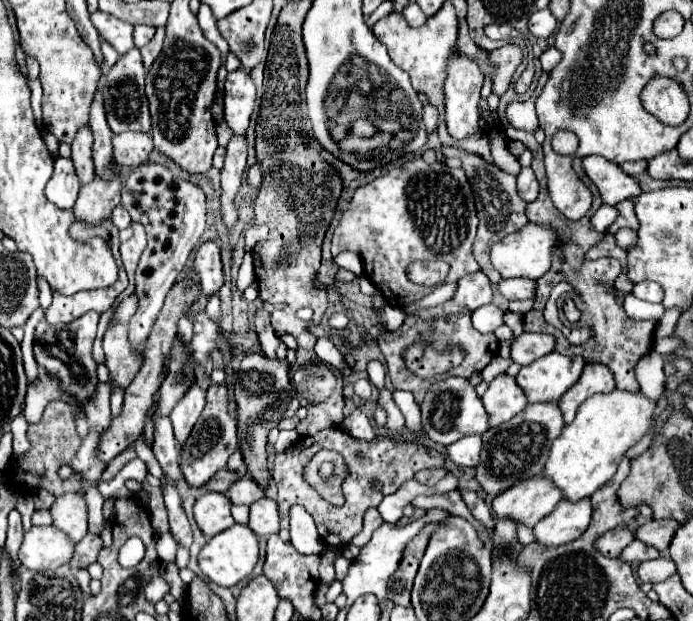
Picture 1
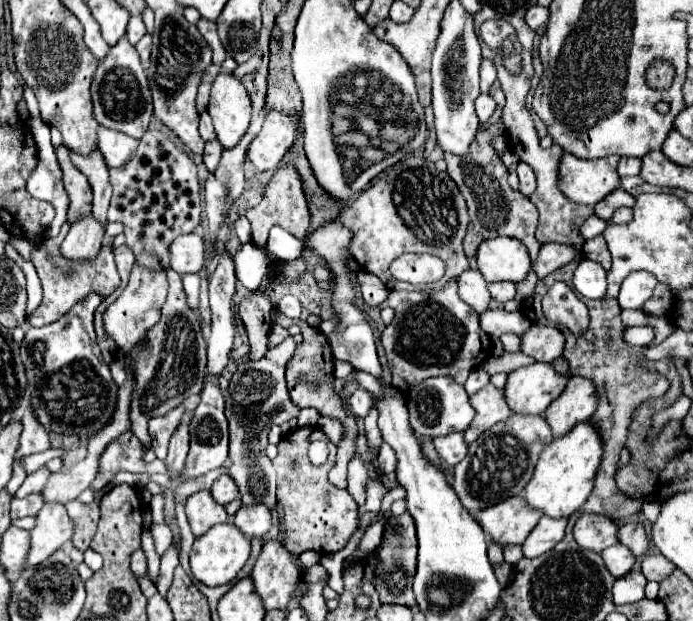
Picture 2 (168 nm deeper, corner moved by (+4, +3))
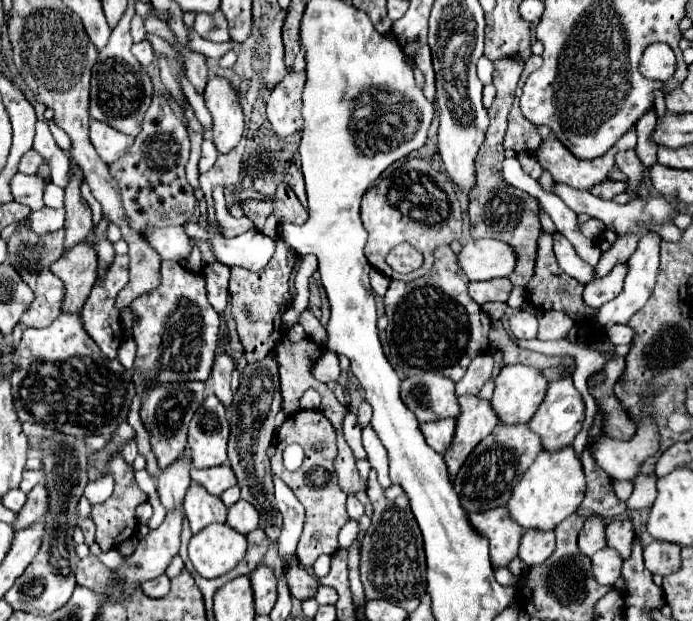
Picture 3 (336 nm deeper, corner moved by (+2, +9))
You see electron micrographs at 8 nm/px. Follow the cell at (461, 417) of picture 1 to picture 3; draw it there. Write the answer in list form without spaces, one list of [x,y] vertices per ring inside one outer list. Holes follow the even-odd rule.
[[[423,372],[419,376],[405,378],[401,382],[401,398],[421,424],[437,422],[443,418],[459,418],[459,414],[461,414],[461,406],[459,406],[457,394],[455,394],[455,382],[439,372]]]

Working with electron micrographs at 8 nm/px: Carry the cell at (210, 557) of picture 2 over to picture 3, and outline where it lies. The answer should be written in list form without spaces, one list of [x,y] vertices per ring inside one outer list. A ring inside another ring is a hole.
[[[211,524],[193,534],[189,560],[203,578],[219,578],[233,570],[247,552],[247,538],[227,524]]]

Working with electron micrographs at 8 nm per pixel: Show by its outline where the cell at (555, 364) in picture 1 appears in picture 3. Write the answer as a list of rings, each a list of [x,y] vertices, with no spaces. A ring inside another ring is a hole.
[[[523,364],[505,366],[495,378],[491,404],[505,424],[529,422],[545,398],[547,386],[547,378],[537,368]]]

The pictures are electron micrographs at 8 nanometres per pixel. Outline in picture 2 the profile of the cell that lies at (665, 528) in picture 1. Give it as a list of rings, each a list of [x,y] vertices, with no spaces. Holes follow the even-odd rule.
[[[639,522],[619,524],[619,528],[617,528],[617,540],[621,544],[625,544],[635,556],[643,556],[649,550],[649,540],[647,540],[645,528]]]

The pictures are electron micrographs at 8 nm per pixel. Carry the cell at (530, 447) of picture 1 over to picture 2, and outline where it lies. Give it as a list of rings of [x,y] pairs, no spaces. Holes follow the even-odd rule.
[[[511,414],[505,422],[499,422],[491,430],[481,434],[469,446],[469,454],[453,470],[453,488],[459,494],[463,506],[469,512],[477,512],[511,496],[519,496],[533,476],[543,446],[551,440],[551,428],[541,414]]]

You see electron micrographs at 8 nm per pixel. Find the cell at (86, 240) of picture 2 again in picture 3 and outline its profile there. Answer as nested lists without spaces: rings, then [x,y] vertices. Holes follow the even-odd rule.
[[[83,240],[75,248],[69,248],[57,262],[51,264],[51,272],[65,284],[63,312],[81,312],[95,280],[97,280],[97,254],[93,246]]]

